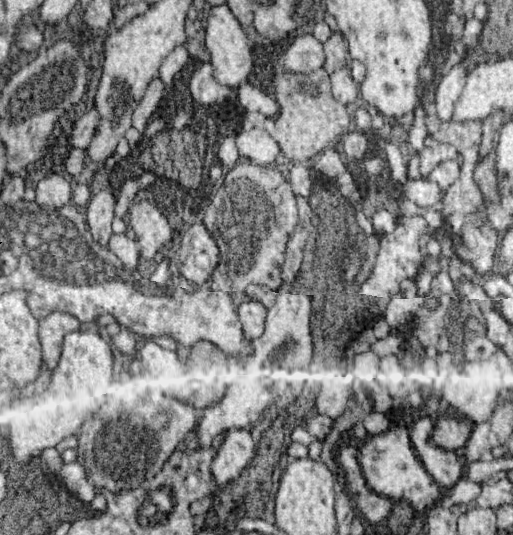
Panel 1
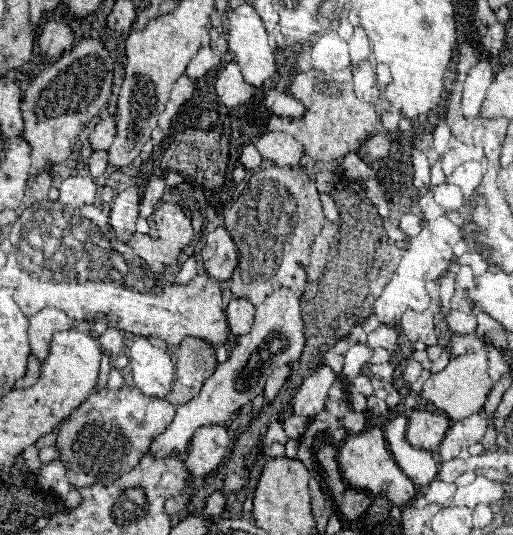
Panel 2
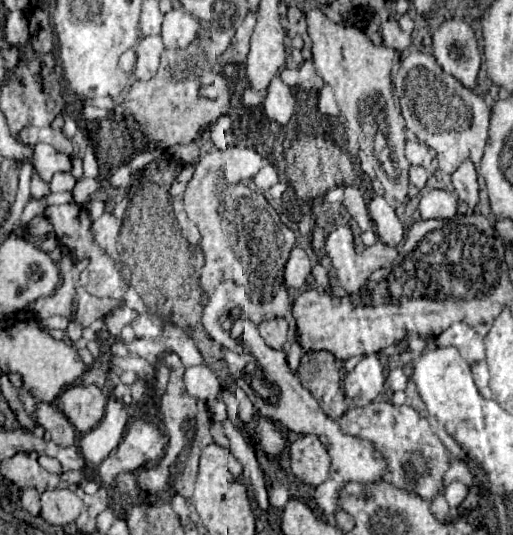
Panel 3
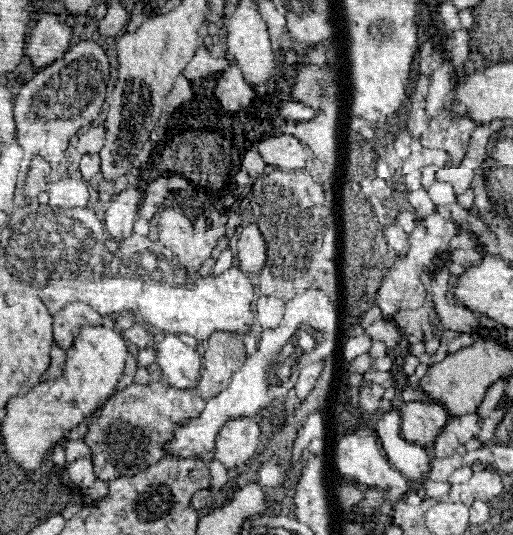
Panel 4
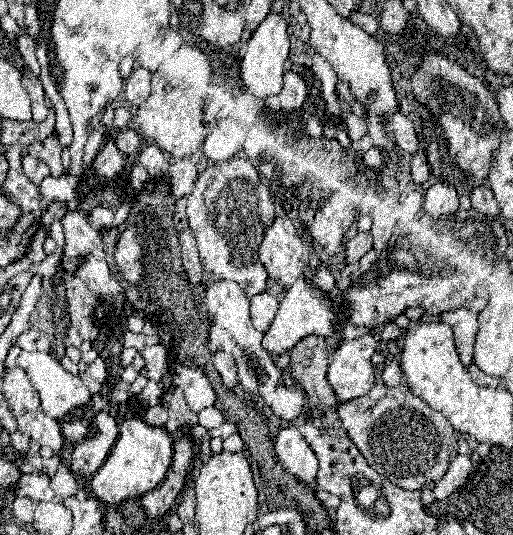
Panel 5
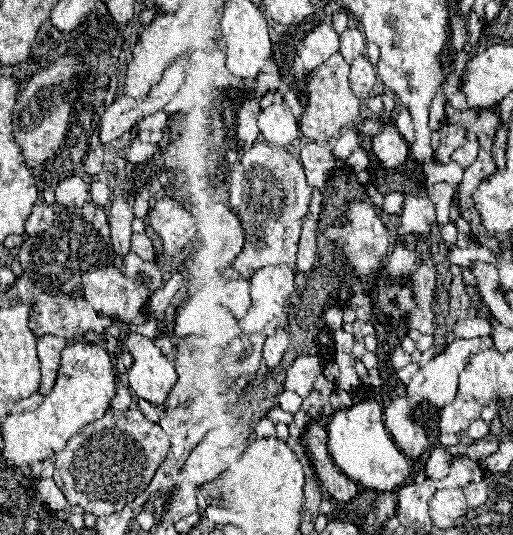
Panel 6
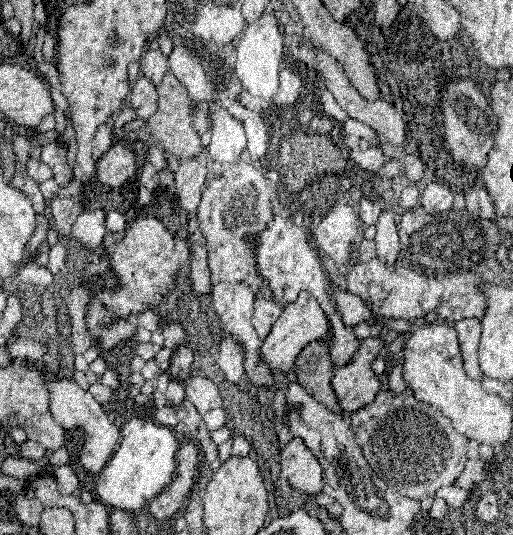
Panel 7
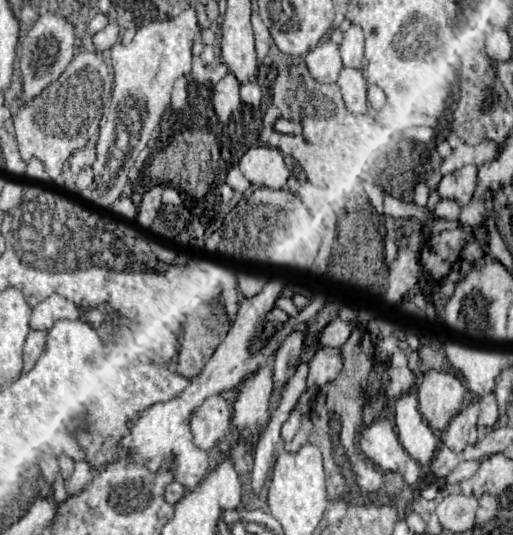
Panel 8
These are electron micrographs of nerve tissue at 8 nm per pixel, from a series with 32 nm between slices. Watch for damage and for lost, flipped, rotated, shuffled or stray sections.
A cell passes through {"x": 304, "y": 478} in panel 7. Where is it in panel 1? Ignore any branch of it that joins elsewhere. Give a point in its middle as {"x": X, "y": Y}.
{"x": 237, "y": 451}

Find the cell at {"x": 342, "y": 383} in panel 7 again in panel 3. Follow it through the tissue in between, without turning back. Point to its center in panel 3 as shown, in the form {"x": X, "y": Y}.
{"x": 364, "y": 382}

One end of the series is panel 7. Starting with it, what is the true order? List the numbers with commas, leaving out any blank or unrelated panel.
7, 6, 5, 1, 2, 4, 3, 8

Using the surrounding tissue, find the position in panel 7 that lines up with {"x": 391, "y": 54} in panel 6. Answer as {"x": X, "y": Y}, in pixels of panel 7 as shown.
{"x": 114, "y": 73}

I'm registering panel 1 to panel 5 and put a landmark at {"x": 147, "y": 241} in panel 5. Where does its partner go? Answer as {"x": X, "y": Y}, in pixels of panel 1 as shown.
{"x": 335, "y": 244}

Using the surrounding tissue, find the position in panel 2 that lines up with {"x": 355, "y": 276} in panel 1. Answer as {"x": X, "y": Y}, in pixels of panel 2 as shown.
{"x": 379, "y": 278}

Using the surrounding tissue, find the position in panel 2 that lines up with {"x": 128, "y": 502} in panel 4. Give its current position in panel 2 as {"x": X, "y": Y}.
{"x": 102, "y": 506}

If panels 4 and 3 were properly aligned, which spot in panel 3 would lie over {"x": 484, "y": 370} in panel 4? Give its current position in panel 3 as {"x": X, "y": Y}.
{"x": 25, "y": 357}

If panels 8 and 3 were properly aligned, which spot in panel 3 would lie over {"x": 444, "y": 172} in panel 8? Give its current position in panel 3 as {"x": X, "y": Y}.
{"x": 68, "y": 150}

